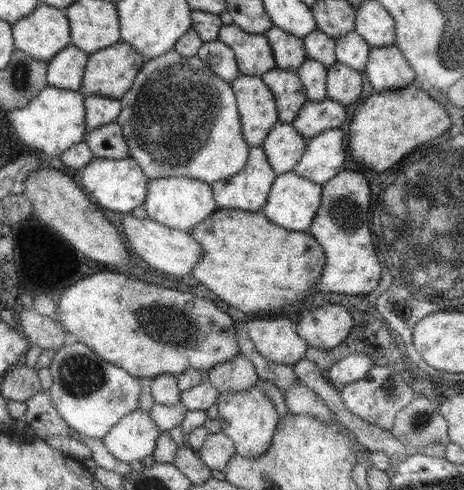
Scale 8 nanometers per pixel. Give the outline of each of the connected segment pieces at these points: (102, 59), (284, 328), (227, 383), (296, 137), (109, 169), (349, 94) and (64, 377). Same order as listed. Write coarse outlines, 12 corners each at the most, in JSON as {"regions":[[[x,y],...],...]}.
{"regions":[[[121,40],[89,55],[83,96],[123,98],[146,58]],[[290,320],[243,325],[267,360],[294,366],[309,346]],[[238,354],[205,373],[220,394],[257,387],[250,360]],[[278,121],[262,148],[276,174],[293,171],[308,139]],[[130,156],[95,157],[82,188],[124,214],[146,203],[148,177]],[[340,61],[327,68],[327,96],[348,106],[362,74]],[[70,339],[49,396],[74,431],[103,439],[139,410],[142,379]]]}

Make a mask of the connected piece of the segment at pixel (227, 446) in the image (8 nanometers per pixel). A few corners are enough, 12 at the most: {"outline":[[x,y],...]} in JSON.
{"outline":[[223,431],[208,433],[198,453],[211,470],[223,473],[234,442]]}

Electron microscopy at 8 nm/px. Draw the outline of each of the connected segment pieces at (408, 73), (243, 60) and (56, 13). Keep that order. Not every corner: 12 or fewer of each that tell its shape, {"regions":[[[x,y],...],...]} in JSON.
{"regions":[[[395,44],[371,47],[374,93],[404,88],[414,68]],[[232,23],[218,40],[235,52],[243,75],[262,76],[277,67],[265,34]],[[44,3],[14,23],[18,50],[46,63],[72,42]]]}

